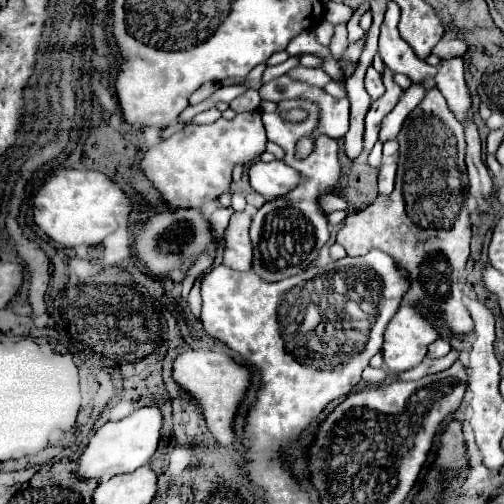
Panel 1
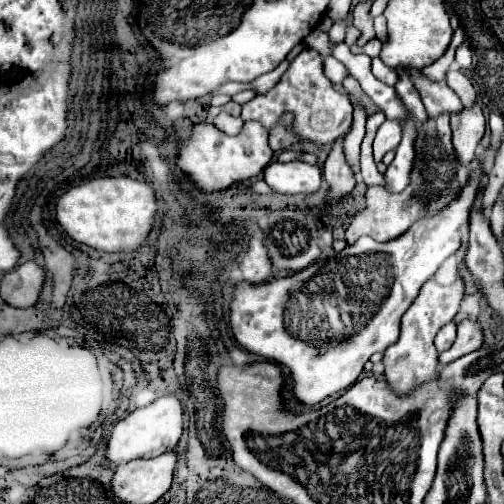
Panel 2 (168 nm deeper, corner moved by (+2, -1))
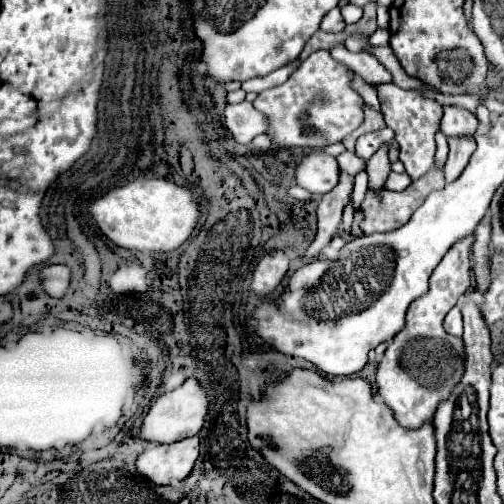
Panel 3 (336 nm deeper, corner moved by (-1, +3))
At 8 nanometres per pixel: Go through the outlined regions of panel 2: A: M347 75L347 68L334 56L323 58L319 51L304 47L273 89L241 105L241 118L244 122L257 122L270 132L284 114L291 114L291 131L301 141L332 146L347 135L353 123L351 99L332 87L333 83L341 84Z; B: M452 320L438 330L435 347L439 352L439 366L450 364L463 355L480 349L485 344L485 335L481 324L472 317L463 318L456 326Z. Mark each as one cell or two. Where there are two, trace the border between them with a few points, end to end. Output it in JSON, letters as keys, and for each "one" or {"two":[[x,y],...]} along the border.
{"A":{"two":[[323,58],[323,73],[332,83]]},"B":{"two":[[457,326],[453,342],[446,350],[439,352]]}}

